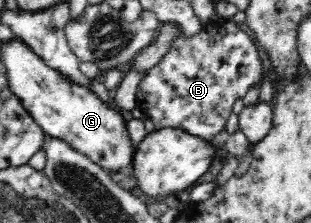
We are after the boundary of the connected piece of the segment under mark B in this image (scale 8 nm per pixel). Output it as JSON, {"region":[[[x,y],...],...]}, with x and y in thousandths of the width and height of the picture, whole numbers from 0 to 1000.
{"region":[[[698,72],[691,81],[691,90],[659,103],[653,117],[653,143],[640,143],[640,152],[633,152],[633,161],[621,161],[621,170],[601,170],[598,161],[592,161],[592,152],[585,152],[585,130],[582,130],[582,161],[576,161],[576,170],[569,170],[569,179],[563,179],[563,188],[556,188],[556,206],[550,206],[550,215],[543,215],[543,229],[531,247],[534,251],[495,305],[473,314],[473,341],[466,341],[466,350],[460,350],[460,368],[453,368],[453,386],[447,386],[447,413],[441,413],[437,480],[444,480],[453,498],[463,502],[466,516],[473,516],[479,529],[486,529],[486,538],[495,547],[495,561],[502,574],[498,583],[511,583],[514,574],[537,574],[537,570],[543,570],[543,574],[588,570],[588,578],[595,578],[595,587],[601,587],[605,596],[621,596],[621,605],[653,614],[653,623],[666,623],[666,632],[678,637],[678,628],[685,628],[685,619],[711,583],[717,583],[717,574],[723,574],[723,556],[733,543],[736,516],[743,511],[743,493],[749,493],[749,466],[756,466],[756,448],[778,444],[788,430],[788,422],[794,422],[794,408],[820,372],[830,372],[833,363],[839,363],[839,350],[846,350],[846,314],[849,314],[846,287],[842,287],[846,274],[839,269],[833,224],[826,224],[826,211],[820,206],[820,188],[804,166],[804,148],[791,130],[785,130],[772,112],[765,112],[762,103],[756,103],[743,90],[720,90],[717,81],[707,81],[704,72]]]}

